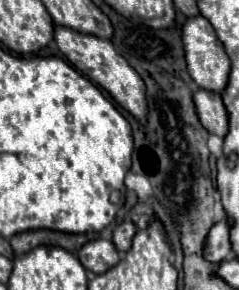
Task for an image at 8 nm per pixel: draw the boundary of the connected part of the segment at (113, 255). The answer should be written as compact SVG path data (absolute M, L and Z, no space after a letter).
M92 240L78 250L78 260L82 266L94 274L102 274L118 264L120 254L110 240Z

